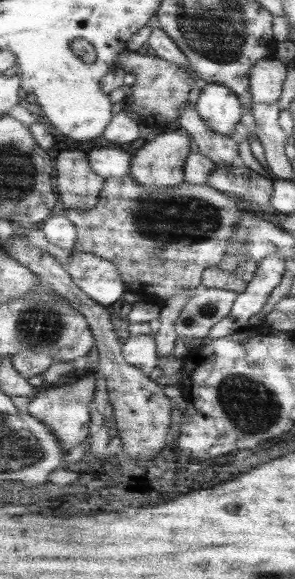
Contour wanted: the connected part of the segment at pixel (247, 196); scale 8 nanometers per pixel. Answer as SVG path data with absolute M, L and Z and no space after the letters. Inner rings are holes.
M242 165L217 167L206 177L206 186L223 195L237 196L258 205L270 204L272 180Z

